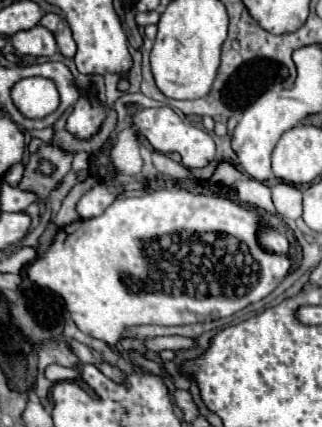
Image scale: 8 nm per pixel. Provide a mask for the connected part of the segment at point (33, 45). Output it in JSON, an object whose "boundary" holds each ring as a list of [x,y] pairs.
{"boundary":[[[37,25],[27,31],[19,31],[11,37],[11,43],[17,53],[33,55],[33,57],[51,57],[57,51],[55,37],[45,27]]]}

